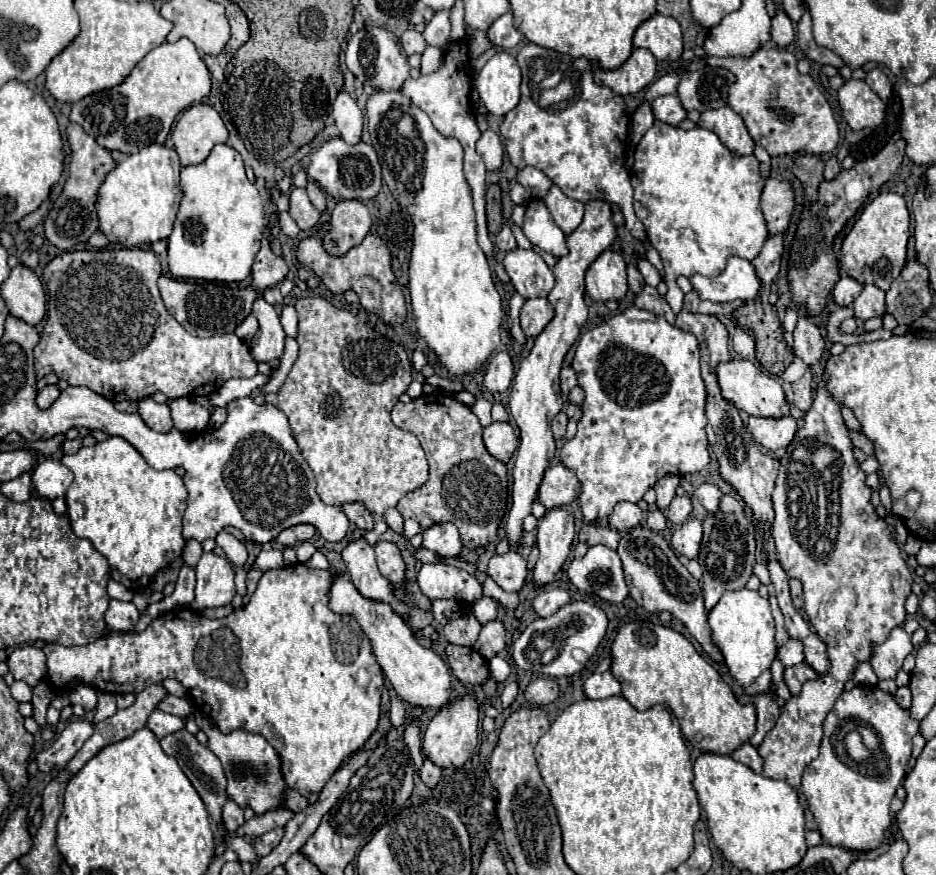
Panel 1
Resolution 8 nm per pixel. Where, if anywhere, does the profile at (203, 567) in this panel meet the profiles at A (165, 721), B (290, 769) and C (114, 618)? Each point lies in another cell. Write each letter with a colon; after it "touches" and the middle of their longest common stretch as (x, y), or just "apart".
A: apart
B: touches (194, 610)
C: apart

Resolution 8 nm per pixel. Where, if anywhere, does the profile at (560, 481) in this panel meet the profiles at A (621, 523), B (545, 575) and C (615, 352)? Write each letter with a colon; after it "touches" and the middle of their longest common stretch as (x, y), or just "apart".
A: apart
B: touches (555, 507)
C: touches (574, 475)

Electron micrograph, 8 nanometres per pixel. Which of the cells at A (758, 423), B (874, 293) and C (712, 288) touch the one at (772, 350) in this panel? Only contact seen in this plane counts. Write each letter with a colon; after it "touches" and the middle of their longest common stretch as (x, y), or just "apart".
A: apart
B: apart
C: touches (752, 299)

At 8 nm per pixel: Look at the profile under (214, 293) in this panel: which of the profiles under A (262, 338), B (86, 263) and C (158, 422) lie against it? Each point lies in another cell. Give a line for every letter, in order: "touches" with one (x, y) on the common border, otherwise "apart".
A: touches (252, 303)
B: touches (178, 321)
C: apart

